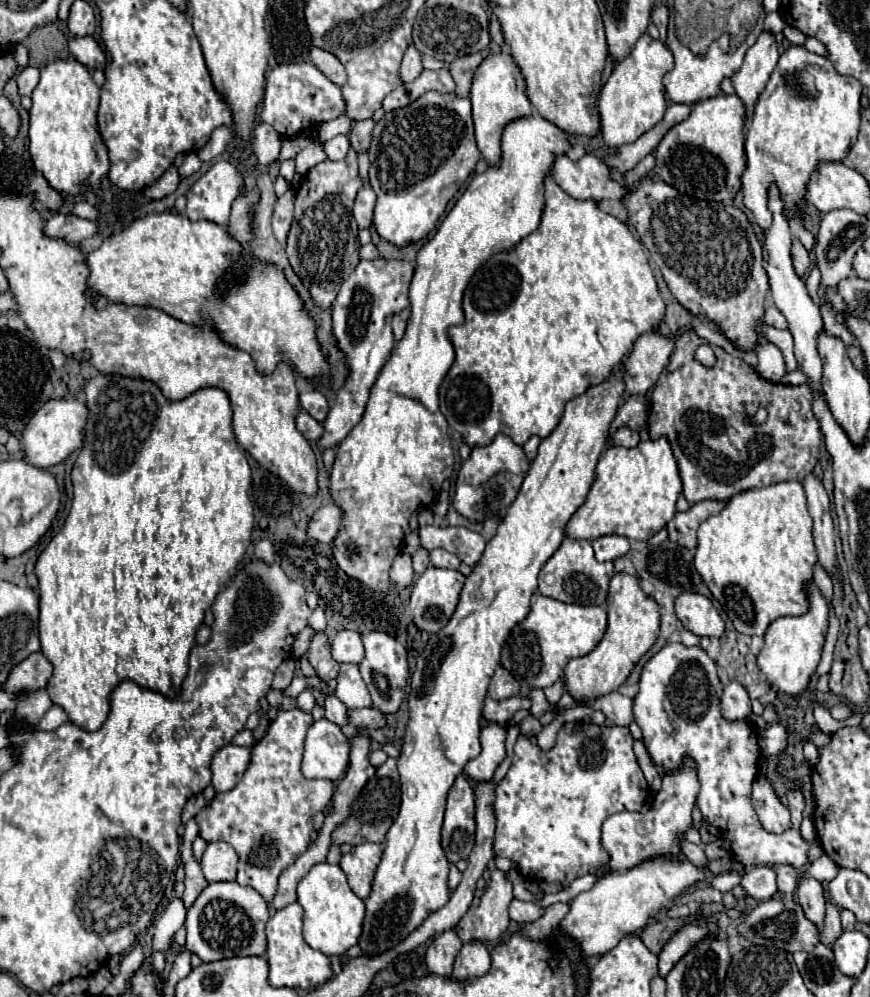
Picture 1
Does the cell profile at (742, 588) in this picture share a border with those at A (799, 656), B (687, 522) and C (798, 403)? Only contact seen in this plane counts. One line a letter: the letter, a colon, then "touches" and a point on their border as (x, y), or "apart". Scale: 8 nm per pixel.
A: touches (793, 615)
B: touches (703, 522)
C: touches (763, 486)

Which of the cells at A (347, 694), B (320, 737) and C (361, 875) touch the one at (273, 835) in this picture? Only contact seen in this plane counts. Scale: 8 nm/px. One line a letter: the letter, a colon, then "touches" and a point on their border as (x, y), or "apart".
A: apart
B: touches (302, 760)
C: apart

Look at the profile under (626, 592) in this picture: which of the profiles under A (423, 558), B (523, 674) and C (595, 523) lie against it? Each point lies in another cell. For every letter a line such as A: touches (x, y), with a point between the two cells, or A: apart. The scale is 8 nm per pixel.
A: apart
B: touches (595, 645)
C: apart

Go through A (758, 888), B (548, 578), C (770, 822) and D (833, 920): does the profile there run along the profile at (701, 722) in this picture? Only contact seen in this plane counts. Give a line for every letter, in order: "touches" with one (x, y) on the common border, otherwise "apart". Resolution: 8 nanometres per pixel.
A: touches (760, 865)
B: apart
C: touches (757, 813)
D: apart

